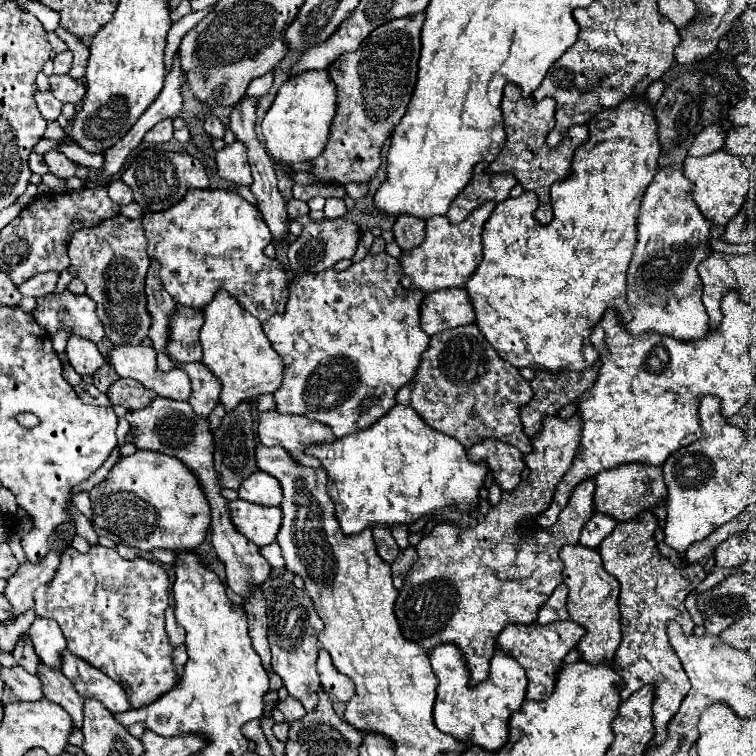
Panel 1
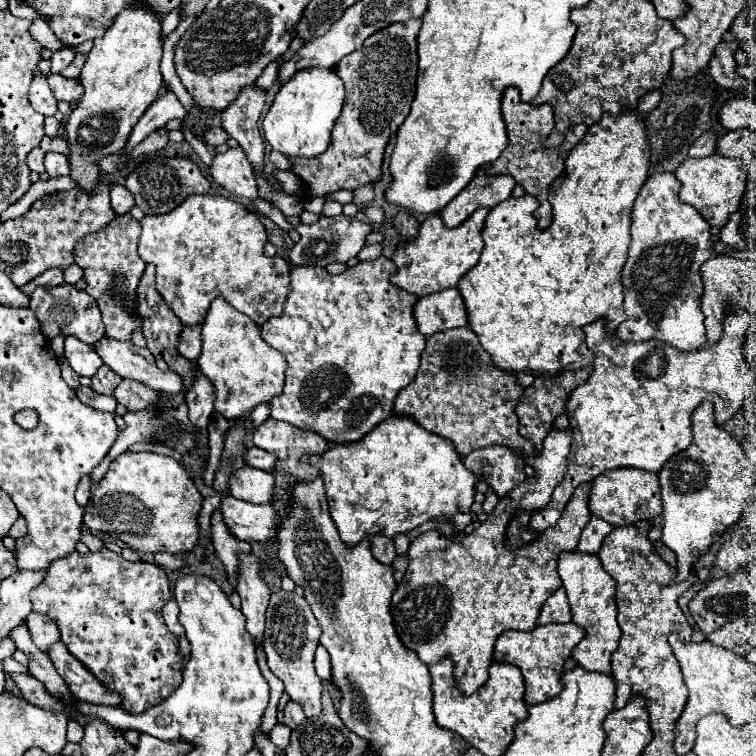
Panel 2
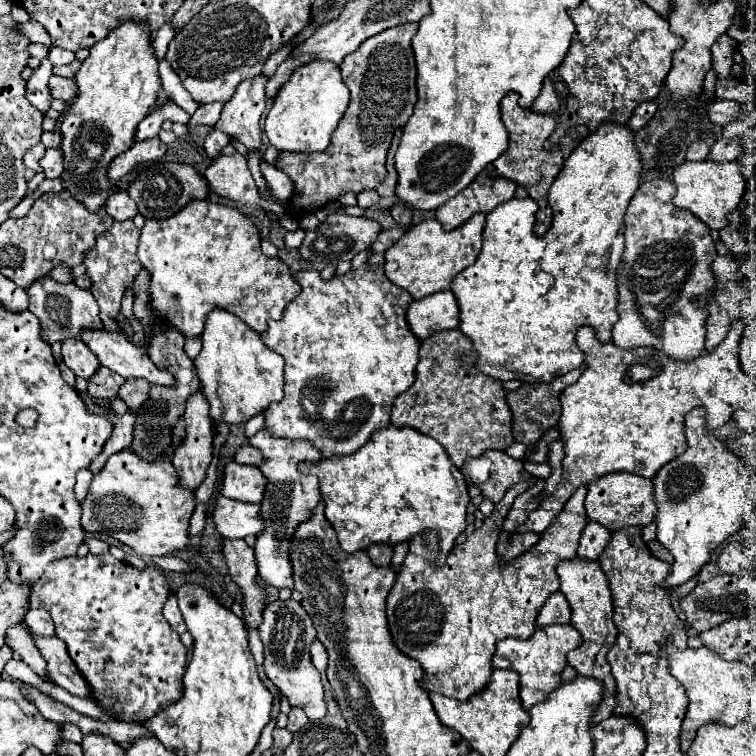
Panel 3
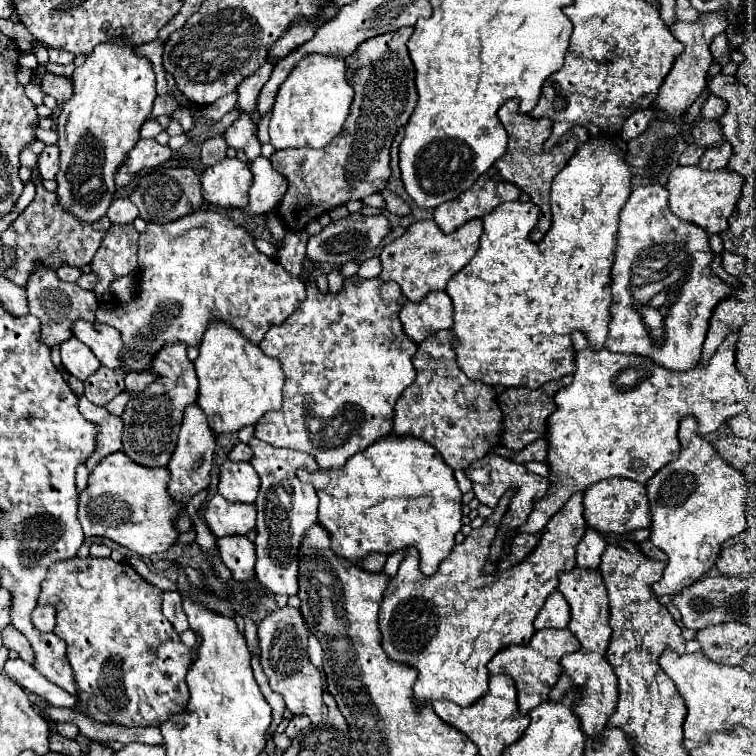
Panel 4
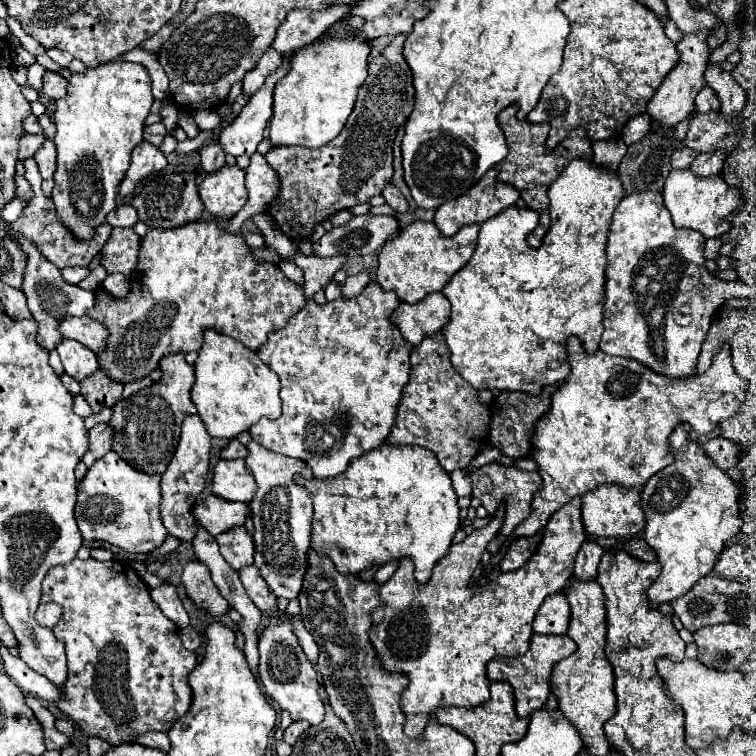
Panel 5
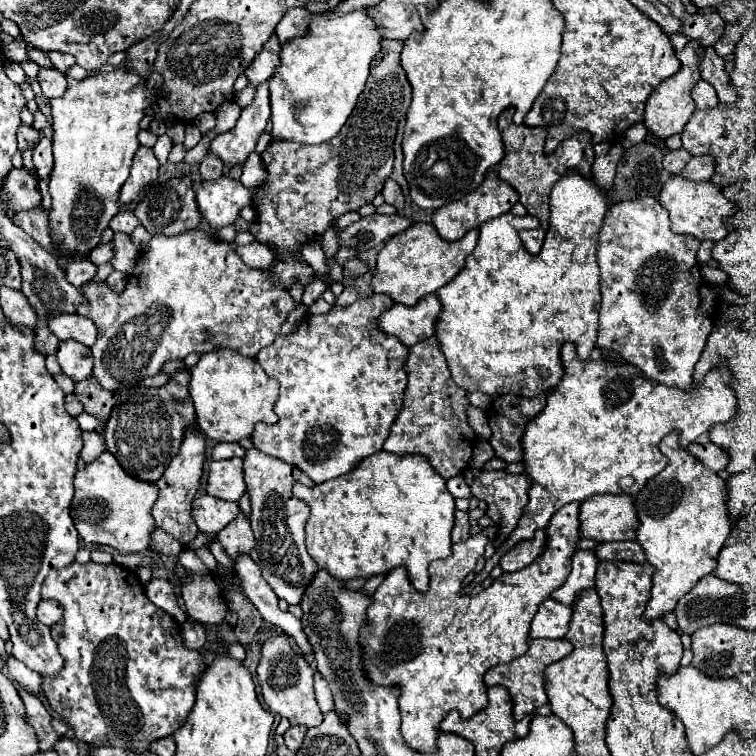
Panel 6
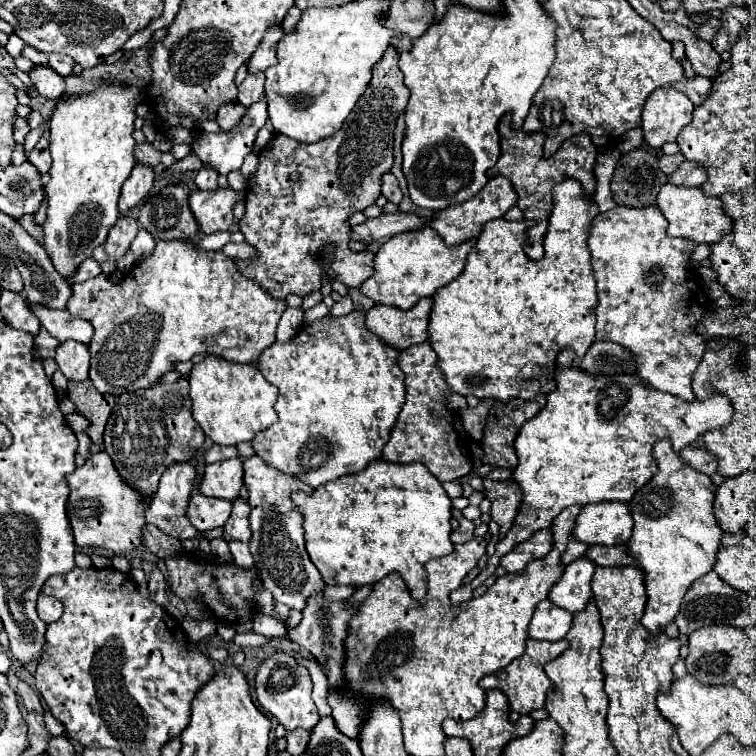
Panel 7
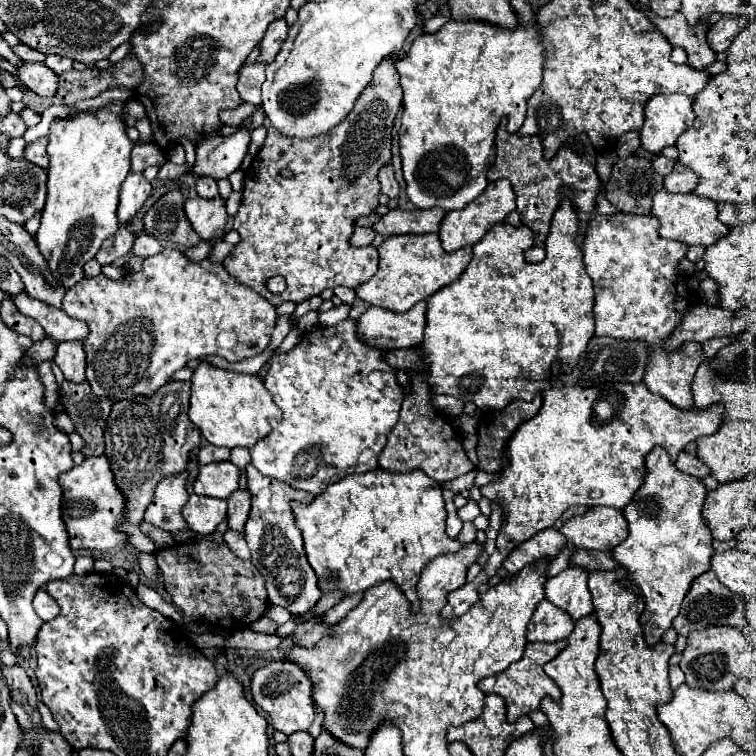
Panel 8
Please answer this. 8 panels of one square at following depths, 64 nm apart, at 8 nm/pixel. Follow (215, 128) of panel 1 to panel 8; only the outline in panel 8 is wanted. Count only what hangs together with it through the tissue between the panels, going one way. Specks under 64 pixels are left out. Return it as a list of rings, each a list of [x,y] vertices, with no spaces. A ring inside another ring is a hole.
[[[196,180],[196,192],[200,198],[206,198],[206,200],[212,200],[218,196],[218,186],[216,186],[216,180]]]

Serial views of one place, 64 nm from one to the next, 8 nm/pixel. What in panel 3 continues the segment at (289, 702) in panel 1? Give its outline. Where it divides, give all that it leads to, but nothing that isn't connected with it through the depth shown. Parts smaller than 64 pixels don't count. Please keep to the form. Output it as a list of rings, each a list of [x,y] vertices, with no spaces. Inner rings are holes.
[[[292,708],[290,716],[288,716],[288,726],[286,726],[286,730],[294,734],[294,732],[298,732],[306,722],[308,722],[308,716],[304,716],[304,712],[300,712],[300,708]]]

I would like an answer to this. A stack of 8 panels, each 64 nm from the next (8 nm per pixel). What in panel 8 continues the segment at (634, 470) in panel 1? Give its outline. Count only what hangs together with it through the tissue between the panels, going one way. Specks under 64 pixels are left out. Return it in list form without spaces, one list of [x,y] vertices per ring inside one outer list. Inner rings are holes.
[[[590,508],[584,516],[560,524],[558,530],[574,548],[598,552],[610,552],[628,534],[622,510],[618,508]]]

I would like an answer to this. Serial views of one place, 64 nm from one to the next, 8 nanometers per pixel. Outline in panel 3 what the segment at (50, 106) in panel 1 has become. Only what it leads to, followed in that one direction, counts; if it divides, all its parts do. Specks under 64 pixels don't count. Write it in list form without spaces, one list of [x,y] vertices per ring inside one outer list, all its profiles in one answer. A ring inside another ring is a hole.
[[[42,58],[40,66],[32,72],[30,80],[26,82],[26,98],[32,106],[36,106],[40,112],[46,112],[50,108],[50,92],[48,92],[48,78],[52,76],[52,62],[48,58]]]

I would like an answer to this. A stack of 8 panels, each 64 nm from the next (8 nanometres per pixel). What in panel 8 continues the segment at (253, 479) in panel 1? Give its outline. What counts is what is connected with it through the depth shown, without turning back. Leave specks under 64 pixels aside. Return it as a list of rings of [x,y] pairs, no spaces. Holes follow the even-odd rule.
[[[212,462],[198,468],[192,492],[198,496],[228,498],[238,488],[240,470],[232,462]]]

